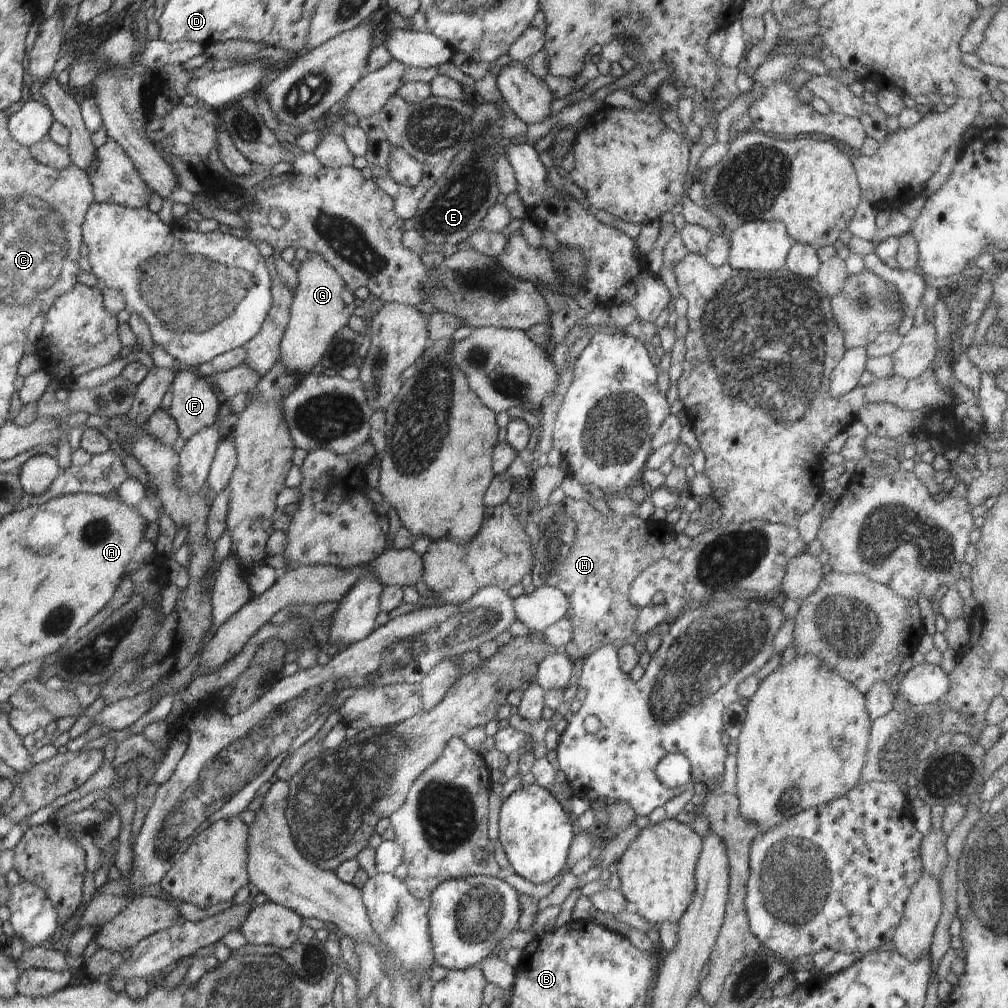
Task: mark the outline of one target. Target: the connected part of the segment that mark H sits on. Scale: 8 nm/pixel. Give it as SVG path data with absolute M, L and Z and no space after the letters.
M564 498L558 504L549 504L536 512L538 522L538 544L534 550L534 573L540 574L545 586L560 588L570 602L566 612L574 626L572 643L578 646L585 656L593 654L598 648L608 644L621 645L633 640L634 626L638 610L629 602L629 590L632 582L650 564L668 560L681 562L685 549L677 544L677 534L672 525L666 522L641 520L637 515L604 516L595 510L588 502Z

